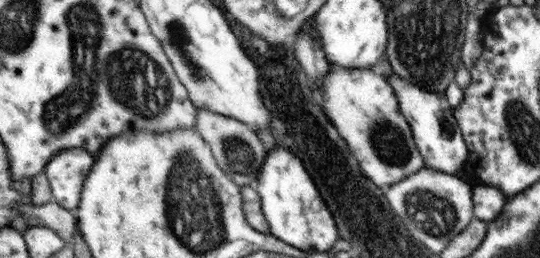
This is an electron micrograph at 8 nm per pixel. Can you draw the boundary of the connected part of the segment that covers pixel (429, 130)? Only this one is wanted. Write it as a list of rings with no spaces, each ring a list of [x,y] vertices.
[[[392,72],[393,76],[386,77],[386,81],[396,92],[400,112],[411,127],[414,143],[423,157],[425,167],[449,175],[456,174],[465,164],[468,150],[445,94],[422,90]]]

